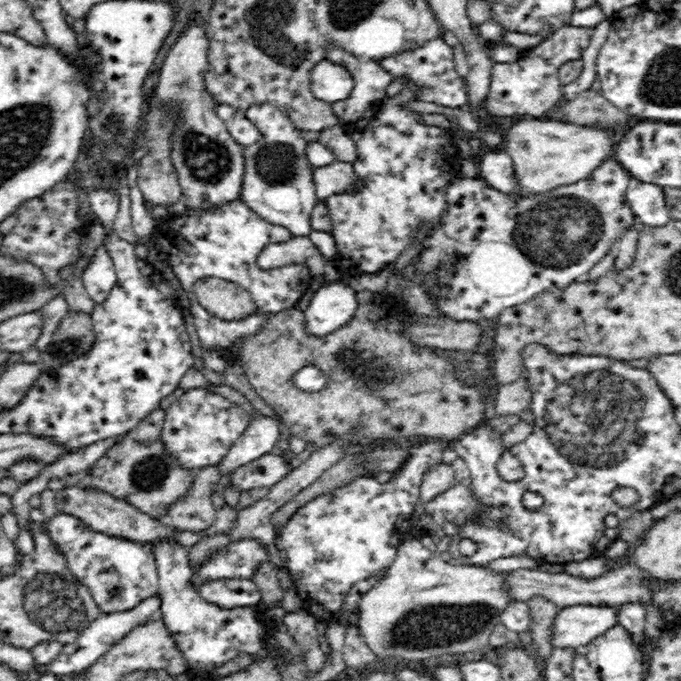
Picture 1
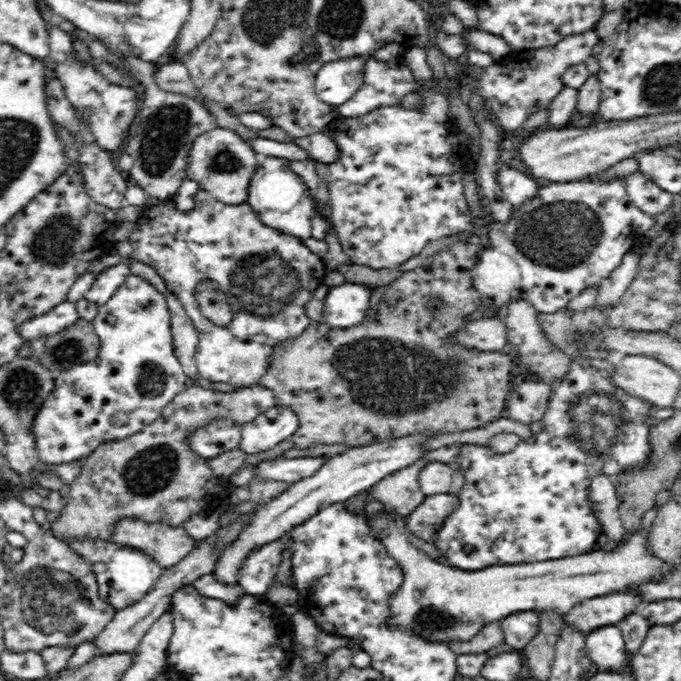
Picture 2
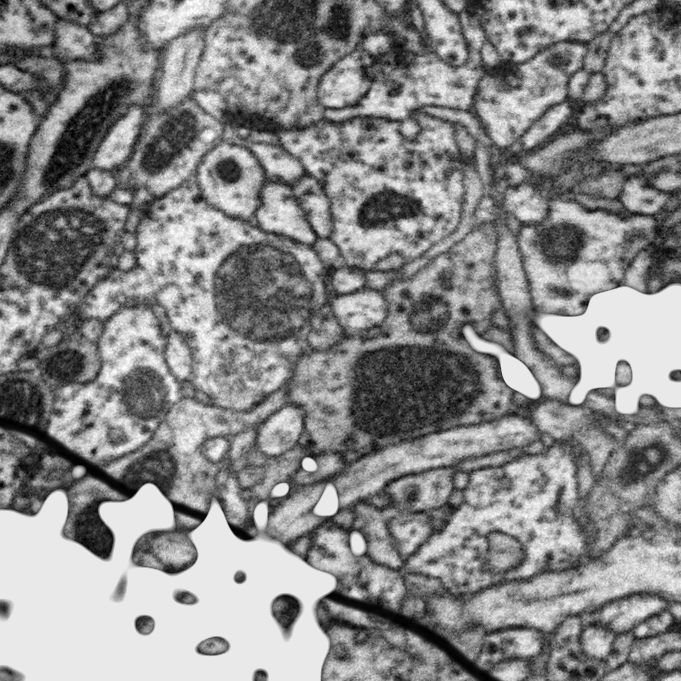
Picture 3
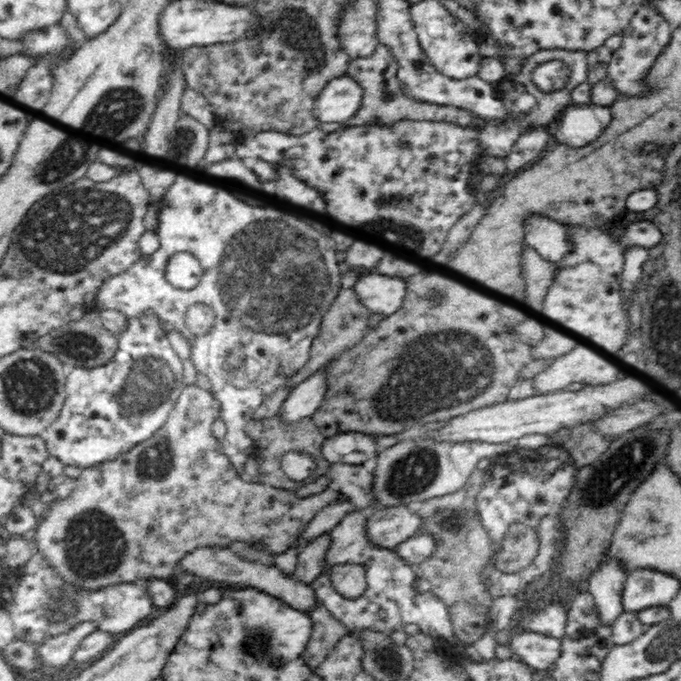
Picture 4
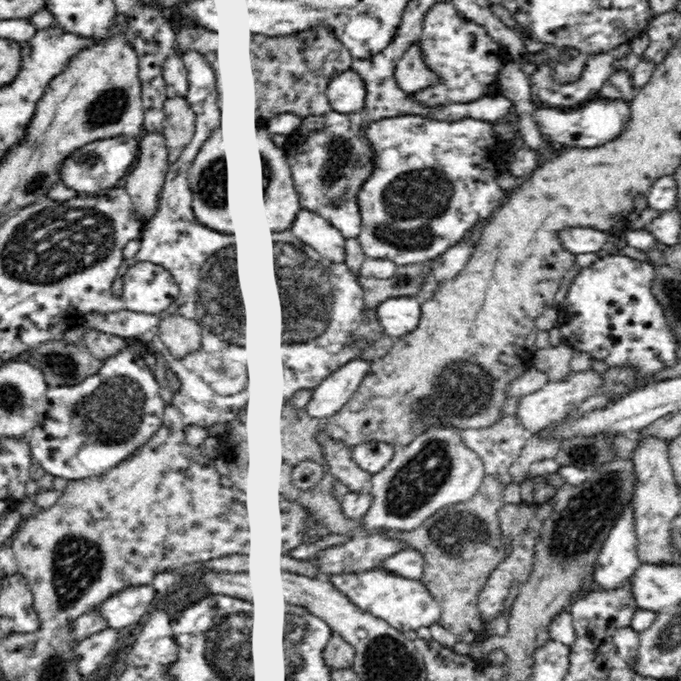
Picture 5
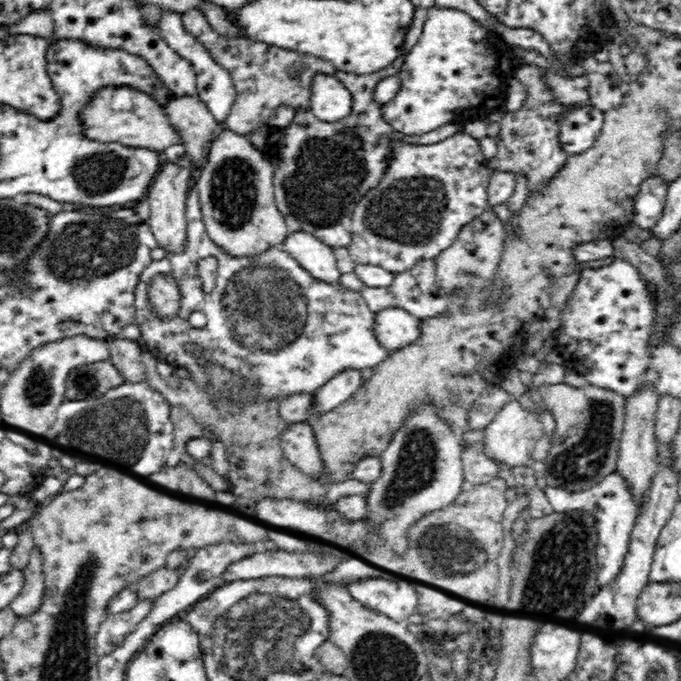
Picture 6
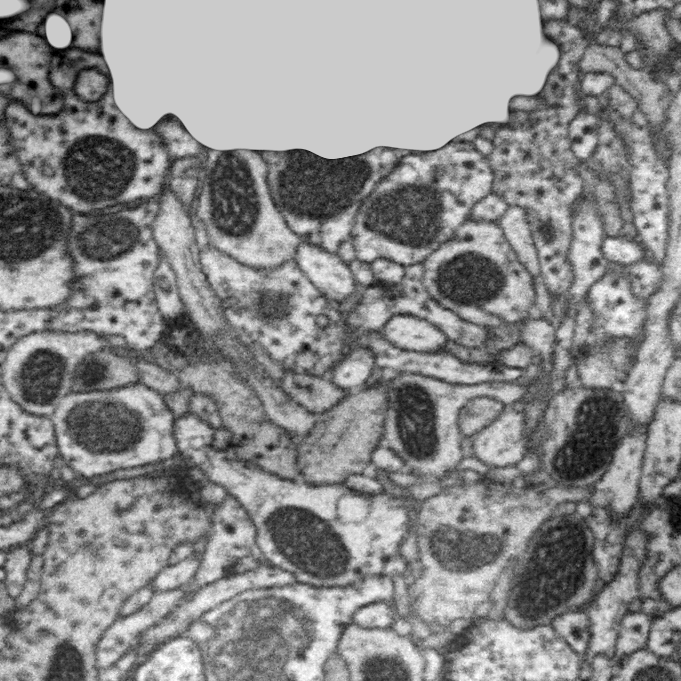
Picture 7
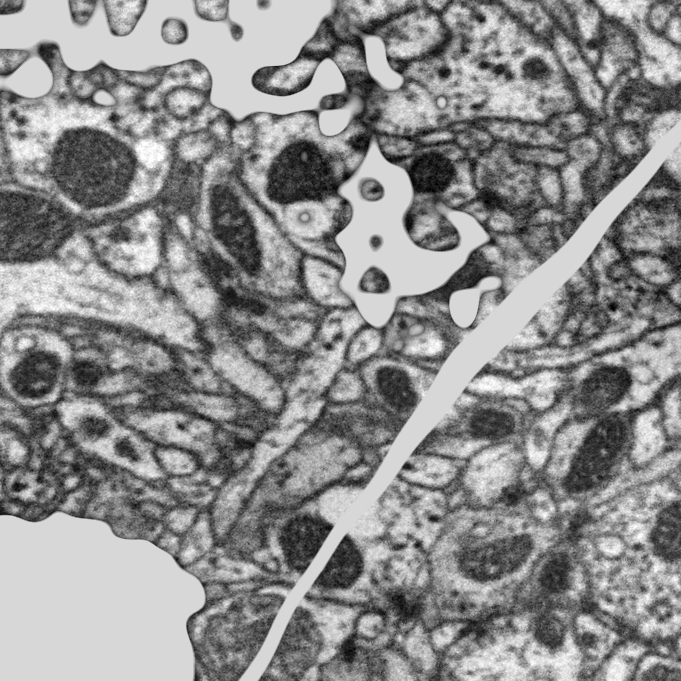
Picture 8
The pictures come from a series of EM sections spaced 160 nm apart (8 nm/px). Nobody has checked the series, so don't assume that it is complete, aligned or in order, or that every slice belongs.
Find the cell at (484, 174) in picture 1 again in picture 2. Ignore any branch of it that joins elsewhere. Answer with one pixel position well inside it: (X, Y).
(519, 190)

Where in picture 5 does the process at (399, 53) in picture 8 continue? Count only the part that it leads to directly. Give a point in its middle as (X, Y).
(366, 19)

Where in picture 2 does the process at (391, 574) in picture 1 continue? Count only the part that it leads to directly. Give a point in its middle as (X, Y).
(436, 601)

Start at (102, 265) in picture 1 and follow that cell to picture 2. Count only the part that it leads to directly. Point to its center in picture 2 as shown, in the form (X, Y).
(269, 277)

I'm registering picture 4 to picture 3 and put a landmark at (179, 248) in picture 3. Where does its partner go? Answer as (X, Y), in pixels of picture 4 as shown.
(188, 229)

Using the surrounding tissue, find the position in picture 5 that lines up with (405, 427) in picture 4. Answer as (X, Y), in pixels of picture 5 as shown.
(413, 439)

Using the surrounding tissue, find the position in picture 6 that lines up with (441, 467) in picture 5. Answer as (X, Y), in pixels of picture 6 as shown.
(425, 478)

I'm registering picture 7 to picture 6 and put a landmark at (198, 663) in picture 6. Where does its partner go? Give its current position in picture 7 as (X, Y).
(196, 670)

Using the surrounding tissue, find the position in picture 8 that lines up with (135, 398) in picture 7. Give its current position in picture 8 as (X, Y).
(130, 394)

